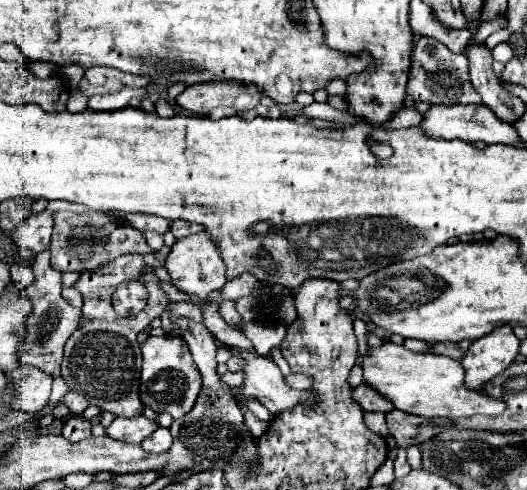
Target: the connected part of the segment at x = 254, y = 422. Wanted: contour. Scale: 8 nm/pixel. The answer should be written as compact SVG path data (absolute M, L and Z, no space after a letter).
M249 410L245 412L245 426L247 426L247 430L249 430L255 438L259 438L259 436L262 436L265 430L267 430L267 424L262 423L262 421Z

